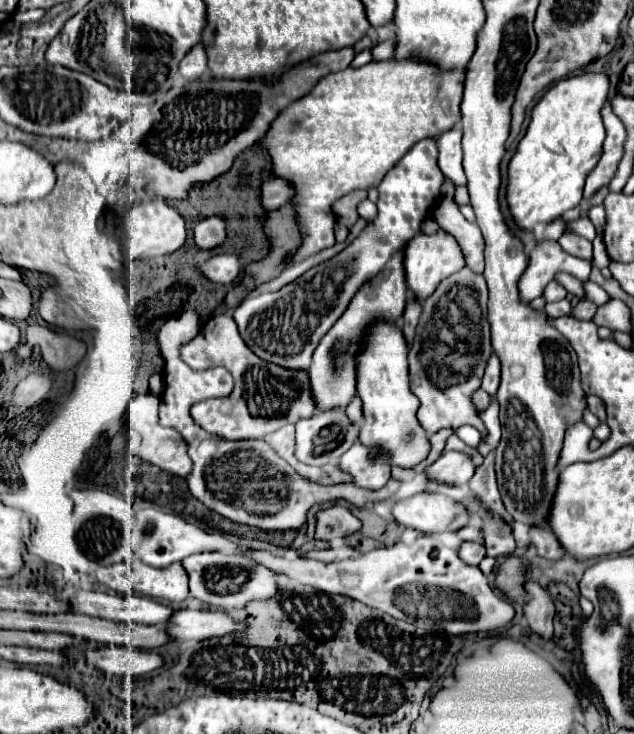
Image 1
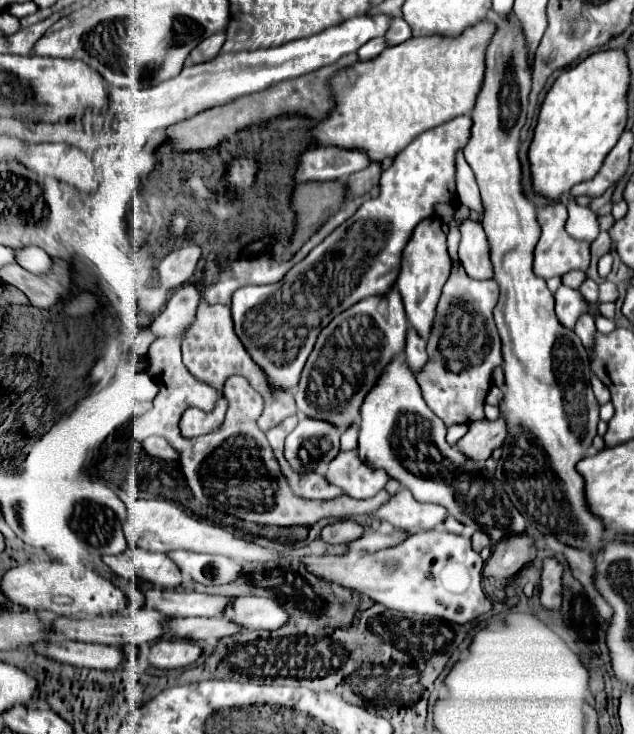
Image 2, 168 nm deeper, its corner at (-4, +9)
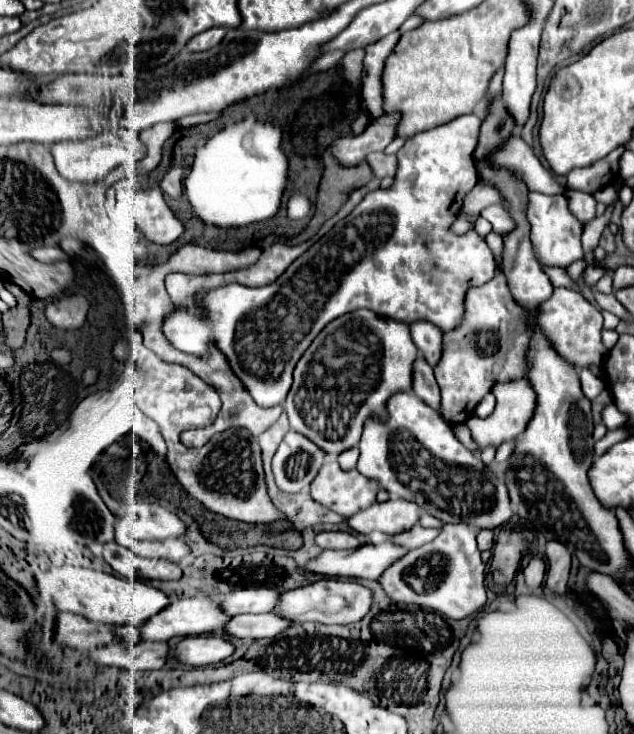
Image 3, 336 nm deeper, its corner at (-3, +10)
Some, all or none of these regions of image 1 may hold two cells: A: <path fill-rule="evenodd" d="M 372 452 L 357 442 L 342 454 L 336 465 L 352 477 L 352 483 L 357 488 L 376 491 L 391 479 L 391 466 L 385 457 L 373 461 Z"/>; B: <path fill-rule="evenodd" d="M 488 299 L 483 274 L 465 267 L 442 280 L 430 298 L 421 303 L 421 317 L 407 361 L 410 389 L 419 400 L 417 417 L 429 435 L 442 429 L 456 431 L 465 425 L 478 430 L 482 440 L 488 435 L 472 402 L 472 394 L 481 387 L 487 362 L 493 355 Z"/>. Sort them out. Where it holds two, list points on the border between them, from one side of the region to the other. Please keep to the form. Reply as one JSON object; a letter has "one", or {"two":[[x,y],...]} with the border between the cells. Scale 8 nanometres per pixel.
{"A":"one","B":"one"}

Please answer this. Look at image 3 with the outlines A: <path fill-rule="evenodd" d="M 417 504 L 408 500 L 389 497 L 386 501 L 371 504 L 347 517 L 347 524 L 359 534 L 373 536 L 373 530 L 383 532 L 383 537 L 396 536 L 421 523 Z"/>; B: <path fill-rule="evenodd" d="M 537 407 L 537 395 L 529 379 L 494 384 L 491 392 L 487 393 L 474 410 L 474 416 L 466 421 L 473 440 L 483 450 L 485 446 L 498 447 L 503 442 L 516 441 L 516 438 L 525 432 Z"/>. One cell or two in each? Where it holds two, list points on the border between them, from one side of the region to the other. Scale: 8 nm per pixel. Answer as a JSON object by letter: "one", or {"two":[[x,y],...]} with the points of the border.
{"A":"one","B":{"two":[[491,391],[495,398],[493,411],[487,417],[474,416]]}}

